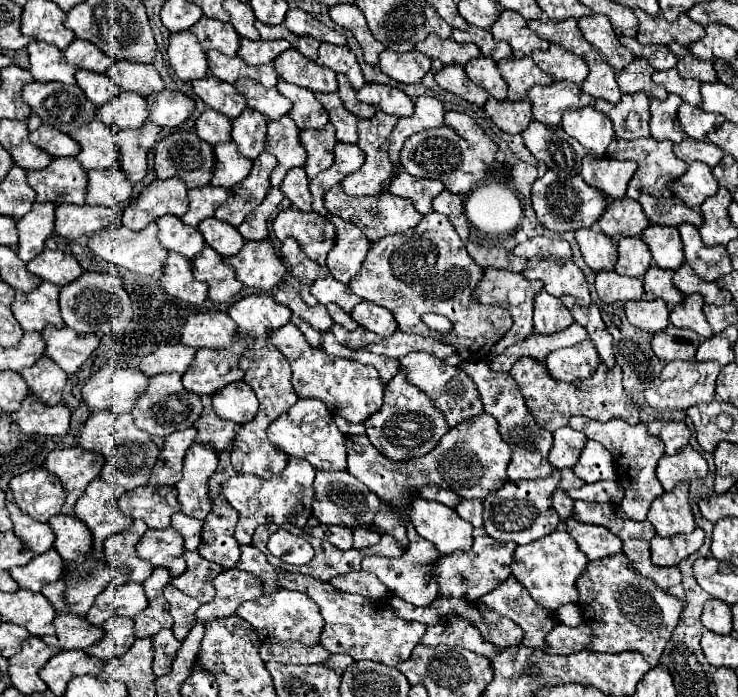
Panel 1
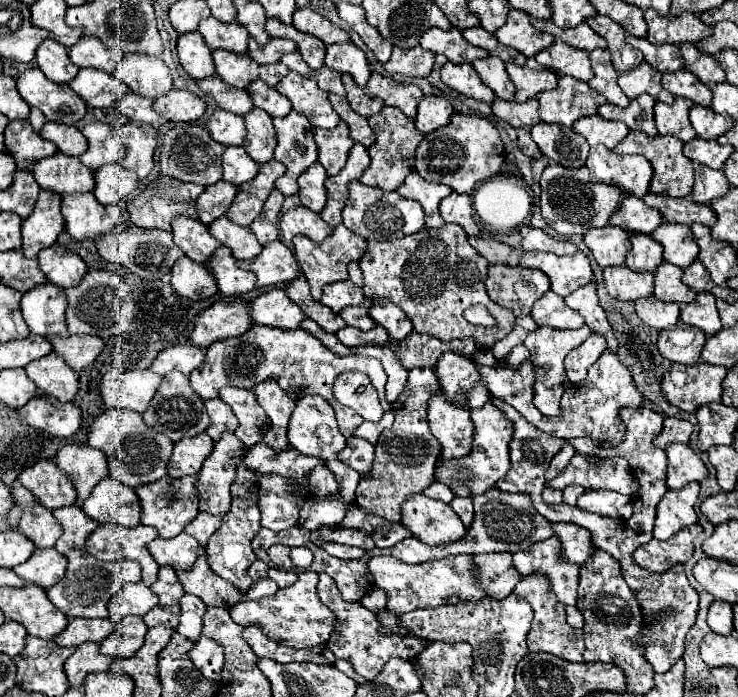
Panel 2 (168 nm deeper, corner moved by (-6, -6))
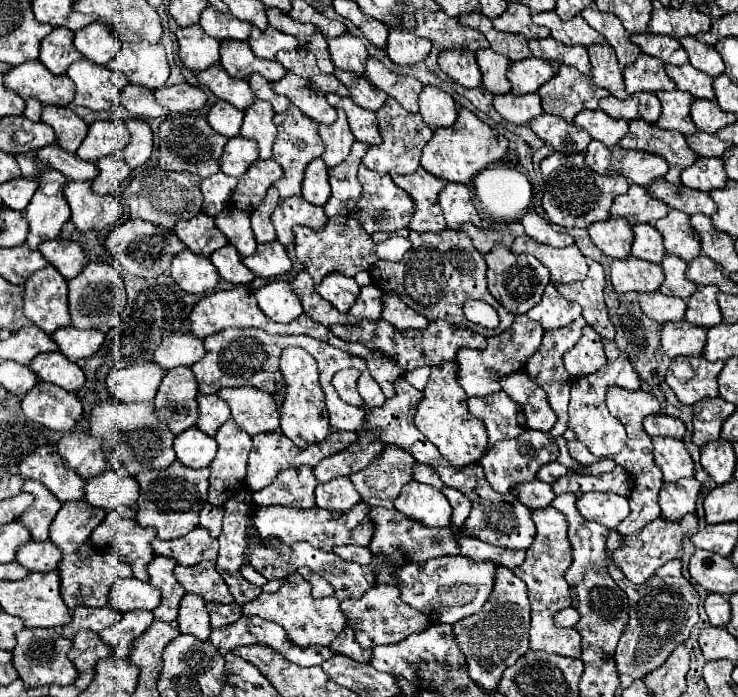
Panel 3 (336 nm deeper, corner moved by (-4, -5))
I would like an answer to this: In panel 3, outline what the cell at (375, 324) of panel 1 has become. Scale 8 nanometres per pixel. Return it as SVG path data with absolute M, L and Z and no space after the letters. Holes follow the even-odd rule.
M386 292L382 300L384 301L382 318L388 320L394 328L398 328L398 330L408 330L408 328L420 328L420 330L424 330L430 324L430 320L426 316L418 314L410 306L406 306L406 302L398 294Z

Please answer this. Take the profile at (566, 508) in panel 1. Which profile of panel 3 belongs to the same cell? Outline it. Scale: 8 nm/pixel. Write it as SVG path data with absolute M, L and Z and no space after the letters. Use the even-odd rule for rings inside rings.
M534 480L534 482L522 482L522 484L516 484L510 494L520 502L524 504L526 508L544 508L552 502L554 494L552 494L552 486L540 482L540 480Z

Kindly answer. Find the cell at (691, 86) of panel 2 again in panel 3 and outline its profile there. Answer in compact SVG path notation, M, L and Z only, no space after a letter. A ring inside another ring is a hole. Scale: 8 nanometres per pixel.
M690 62L682 66L666 66L666 74L676 82L678 90L690 92L694 98L706 98L714 100L714 88L712 88L712 76L696 70Z

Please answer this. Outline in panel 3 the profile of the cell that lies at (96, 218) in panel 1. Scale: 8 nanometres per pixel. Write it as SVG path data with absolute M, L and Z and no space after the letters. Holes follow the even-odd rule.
M68 182L64 196L72 210L72 222L80 232L102 230L120 216L120 204L112 194L98 196L90 190L90 182Z

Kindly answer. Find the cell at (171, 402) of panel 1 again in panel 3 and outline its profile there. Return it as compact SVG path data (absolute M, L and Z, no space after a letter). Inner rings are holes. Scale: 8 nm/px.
M178 366L166 372L154 398L156 414L178 436L186 428L196 424L196 394L198 384L194 372L188 366Z

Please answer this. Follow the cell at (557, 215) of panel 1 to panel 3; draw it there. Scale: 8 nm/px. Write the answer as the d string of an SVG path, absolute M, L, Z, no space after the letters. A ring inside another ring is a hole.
M554 152L540 164L544 178L544 200L542 208L550 222L562 228L588 228L592 222L606 220L610 206L618 194L628 190L628 180L622 174L596 174L584 164L584 154L562 154Z

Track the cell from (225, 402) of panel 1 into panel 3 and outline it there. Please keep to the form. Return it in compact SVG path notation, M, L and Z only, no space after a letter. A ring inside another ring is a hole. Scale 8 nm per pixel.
M222 388L218 396L230 404L232 418L250 432L250 436L260 432L272 432L280 426L280 412L270 392L258 388Z

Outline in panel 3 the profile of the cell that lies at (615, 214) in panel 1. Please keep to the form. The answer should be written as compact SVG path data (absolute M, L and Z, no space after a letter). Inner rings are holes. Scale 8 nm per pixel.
M630 184L626 194L614 198L610 214L624 216L630 224L640 224L640 222L654 224L658 218L664 218L664 214L668 214L668 206L662 200L650 198L644 186Z

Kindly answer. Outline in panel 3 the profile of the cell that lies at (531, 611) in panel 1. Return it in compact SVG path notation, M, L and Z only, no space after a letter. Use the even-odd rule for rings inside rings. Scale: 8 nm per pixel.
M548 508L532 510L532 520L536 524L536 538L532 546L526 550L526 560L514 570L518 578L522 578L528 586L528 598L532 604L532 622L530 622L530 650L544 650L558 656L580 658L580 634L574 628L560 628L554 624L554 614L568 606L570 590L564 582L564 574L572 564L572 548L568 546L568 522L564 516Z

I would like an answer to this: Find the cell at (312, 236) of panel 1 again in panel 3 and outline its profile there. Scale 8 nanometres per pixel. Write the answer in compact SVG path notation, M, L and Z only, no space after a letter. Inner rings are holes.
M292 196L282 200L274 214L272 214L272 224L278 234L278 242L282 246L292 246L294 244L294 232L292 228L296 224L300 226L310 226L314 230L320 230L326 224L326 214L320 206L308 204L302 196Z

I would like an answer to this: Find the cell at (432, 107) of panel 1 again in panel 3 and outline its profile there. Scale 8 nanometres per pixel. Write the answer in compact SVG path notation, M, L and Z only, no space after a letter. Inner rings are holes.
M426 86L420 92L418 104L422 118L430 128L448 128L458 118L454 98L438 86Z

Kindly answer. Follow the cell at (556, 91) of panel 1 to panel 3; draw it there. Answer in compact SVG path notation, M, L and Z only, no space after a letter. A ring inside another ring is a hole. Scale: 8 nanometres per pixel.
M562 64L558 74L540 86L538 94L542 98L544 112L572 122L580 110L596 110L600 98L608 96L608 90L598 88L592 82L592 76Z

